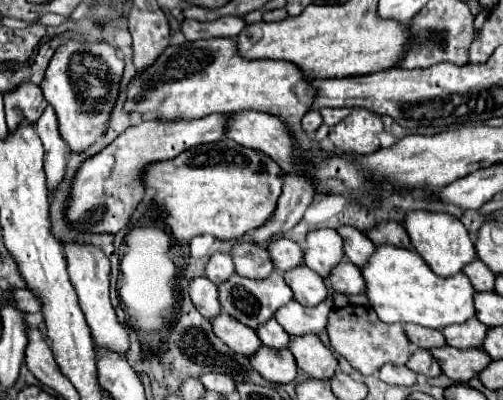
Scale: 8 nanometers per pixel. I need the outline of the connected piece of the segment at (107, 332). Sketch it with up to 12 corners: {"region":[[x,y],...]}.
{"region":[[65,246],[67,270],[97,346],[125,354],[127,328],[109,302],[109,260]]}

